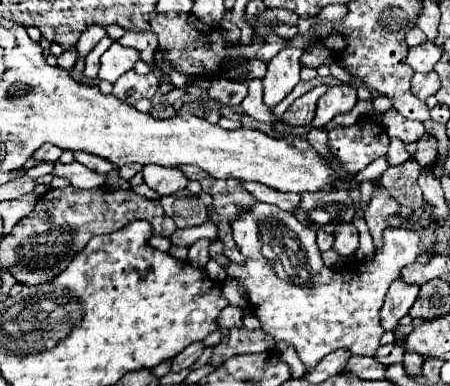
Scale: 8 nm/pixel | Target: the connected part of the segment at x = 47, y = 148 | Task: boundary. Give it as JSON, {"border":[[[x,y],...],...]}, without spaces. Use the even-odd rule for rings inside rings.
{"border":[[[43,145],[33,157],[37,157],[37,159],[45,159],[45,161],[59,161],[59,157],[61,157],[61,149],[59,147],[53,147],[53,145]]]}

